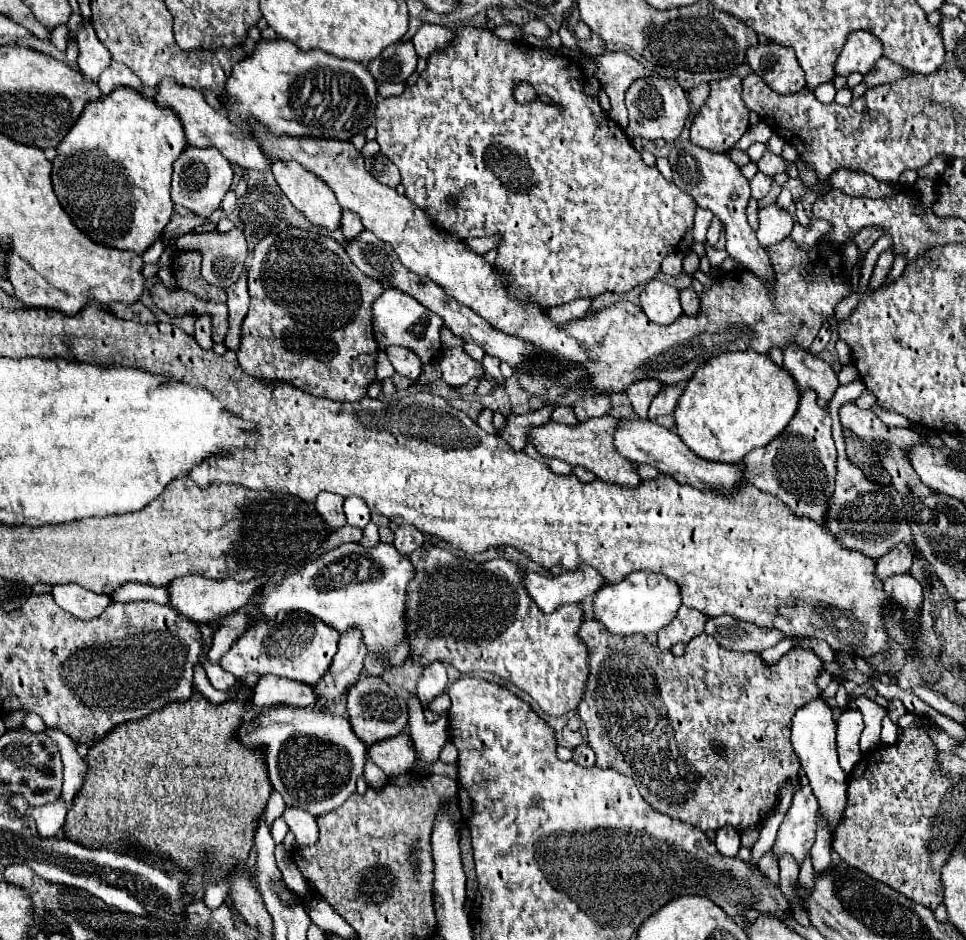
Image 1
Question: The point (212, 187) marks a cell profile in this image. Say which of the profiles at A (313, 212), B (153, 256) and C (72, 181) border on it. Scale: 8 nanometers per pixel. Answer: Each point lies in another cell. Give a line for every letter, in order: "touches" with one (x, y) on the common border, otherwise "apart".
A: apart
B: apart
C: touches (171, 176)

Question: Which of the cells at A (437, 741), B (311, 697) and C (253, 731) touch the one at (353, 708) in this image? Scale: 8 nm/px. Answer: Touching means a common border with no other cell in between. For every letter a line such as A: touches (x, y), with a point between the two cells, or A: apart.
A: touches (407, 712)
B: apart
C: touches (356, 733)

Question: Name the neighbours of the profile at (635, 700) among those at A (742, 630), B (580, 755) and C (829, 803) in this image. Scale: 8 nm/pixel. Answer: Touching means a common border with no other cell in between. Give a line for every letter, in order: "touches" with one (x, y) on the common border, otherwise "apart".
A: touches (735, 649)
B: touches (592, 751)
C: touches (790, 732)

